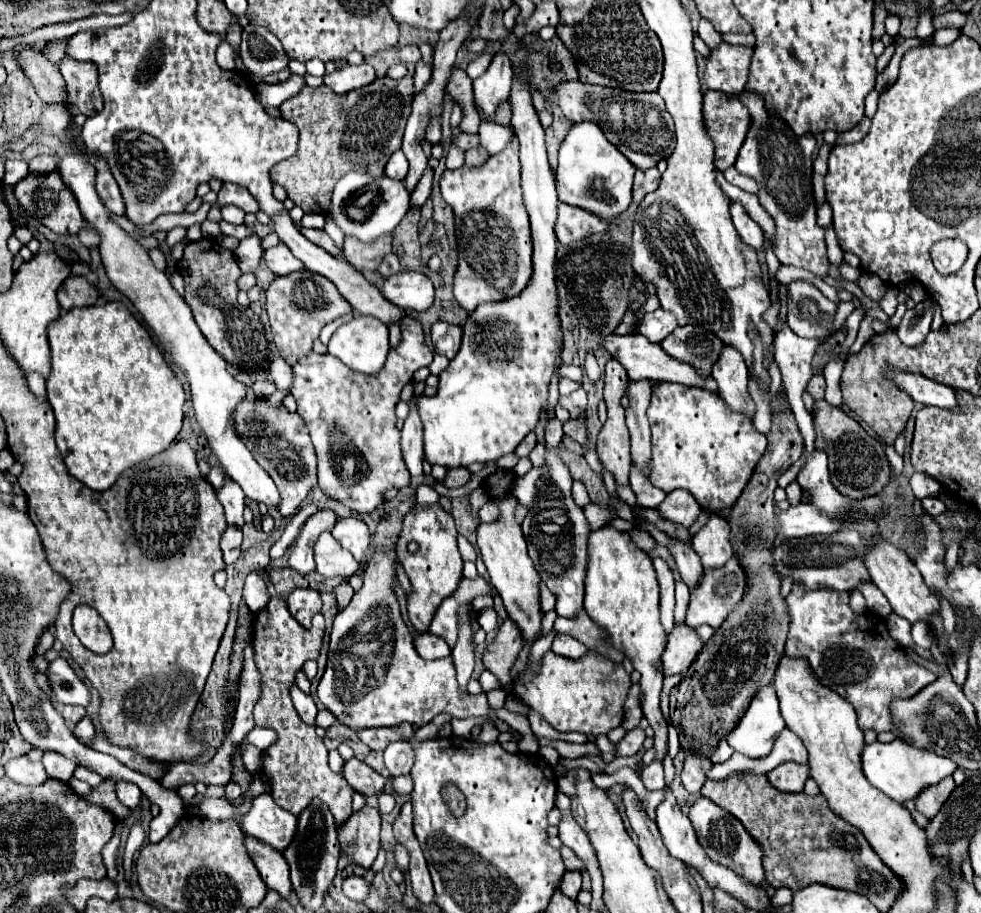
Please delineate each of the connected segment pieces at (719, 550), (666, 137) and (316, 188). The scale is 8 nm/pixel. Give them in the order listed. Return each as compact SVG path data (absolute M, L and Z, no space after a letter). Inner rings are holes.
M712 513L708 523L694 535L692 547L700 555L704 569L722 567L734 555L728 537L728 523Z
M566 81L558 87L558 105L564 111L564 115L574 121L592 121L596 125L602 125L602 131L606 139L618 147L620 153L624 153L636 169L650 169L656 167L660 159L668 157L674 151L676 135L674 135L674 121L670 113L664 107L664 99L654 93L628 93L622 89L610 89L600 85L590 85L582 81Z
M412 75L394 81L390 77L356 91L336 95L330 87L304 87L296 97L280 105L280 115L300 129L298 153L270 169L272 183L286 181L288 197L306 213L328 213L332 189L348 171L362 171L370 177L380 177L394 151L402 145L404 125L412 105ZM382 139L382 159L380 159Z

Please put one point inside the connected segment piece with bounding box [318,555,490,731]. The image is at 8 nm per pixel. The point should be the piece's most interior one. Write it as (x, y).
(374, 678)

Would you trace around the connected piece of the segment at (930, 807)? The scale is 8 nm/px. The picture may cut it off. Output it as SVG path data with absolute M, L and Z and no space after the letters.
M952 777L942 779L938 785L928 787L926 791L922 791L922 793L916 797L916 809L918 809L920 813L924 813L926 817L932 819L932 815L936 815L936 813L942 809L944 801L950 797L952 789L954 789Z

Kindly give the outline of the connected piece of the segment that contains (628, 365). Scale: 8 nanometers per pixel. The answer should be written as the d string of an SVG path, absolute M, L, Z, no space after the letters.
M634 333L634 335L610 335L610 339L606 341L606 351L610 351L610 355L614 359L618 359L624 369L628 371L630 379L652 379L652 381L674 381L674 383L682 383L682 385L692 385L692 387L702 387L708 391L718 393L718 385L712 377L702 377L696 373L696 369L690 363L682 363L678 359L672 359L658 343L650 343L644 335Z

